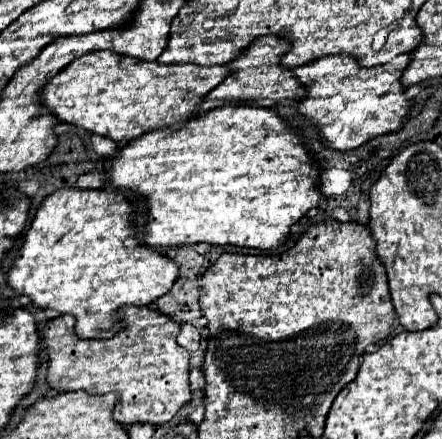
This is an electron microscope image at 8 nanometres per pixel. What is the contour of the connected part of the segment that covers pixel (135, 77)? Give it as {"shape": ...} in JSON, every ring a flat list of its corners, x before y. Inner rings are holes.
{"shape":[[99,51,99,53,83,55,73,63,69,63,61,73,57,73,49,81,49,85,41,91,41,97,43,97,43,105,53,115,57,115,59,121,83,127,103,137,111,137,117,143,127,143,149,131,175,127,185,123,189,117,197,117,203,97,211,89,215,89,229,73,231,69,225,65,215,65,215,67,201,67,191,63,157,65,157,61,149,63,149,61,139,61,135,57,117,55,113,51]]}

